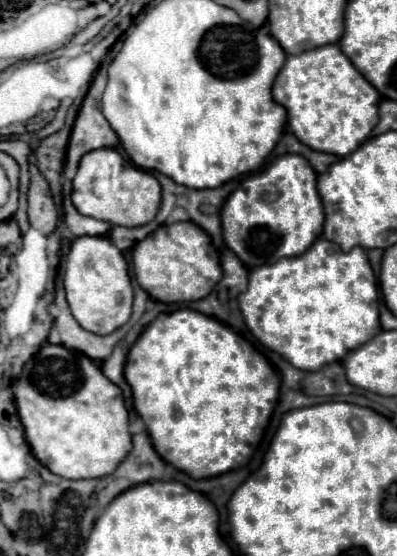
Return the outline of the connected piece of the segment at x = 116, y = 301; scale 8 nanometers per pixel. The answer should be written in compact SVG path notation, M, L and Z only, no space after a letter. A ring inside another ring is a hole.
M77 237L67 255L65 291L73 317L91 333L109 335L131 317L133 287L123 253L107 237Z

